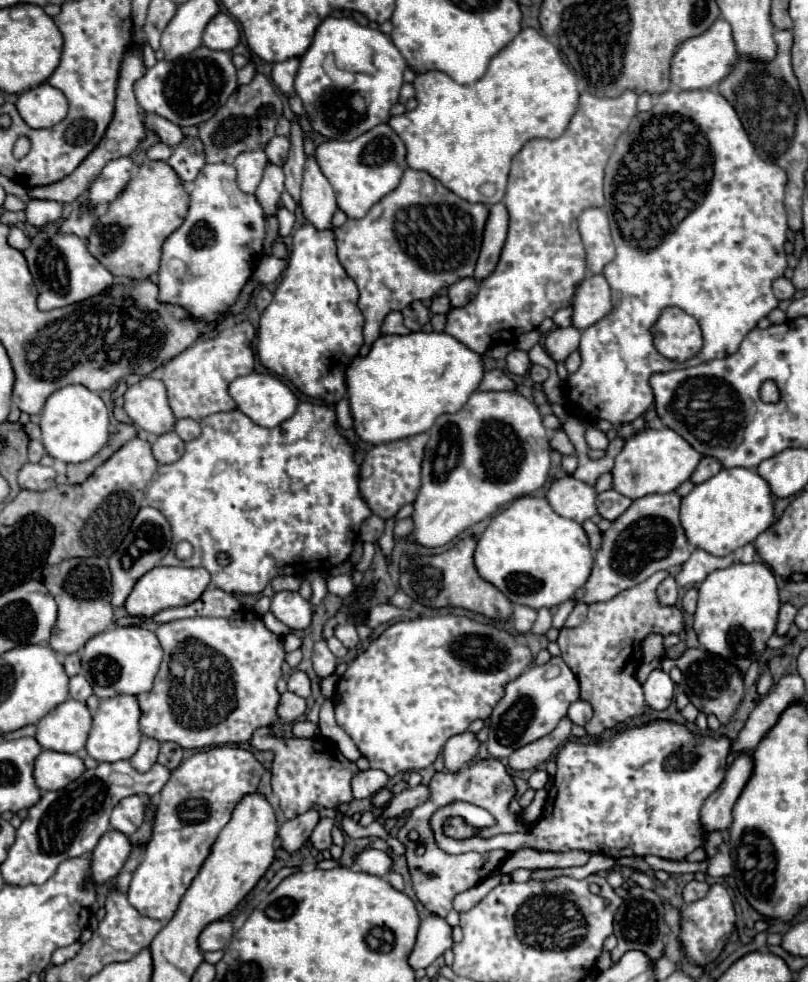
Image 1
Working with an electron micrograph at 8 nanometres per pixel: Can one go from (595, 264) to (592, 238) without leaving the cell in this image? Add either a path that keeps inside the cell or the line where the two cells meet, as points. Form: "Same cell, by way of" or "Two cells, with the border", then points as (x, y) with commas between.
Same cell, by way of (600, 244)

